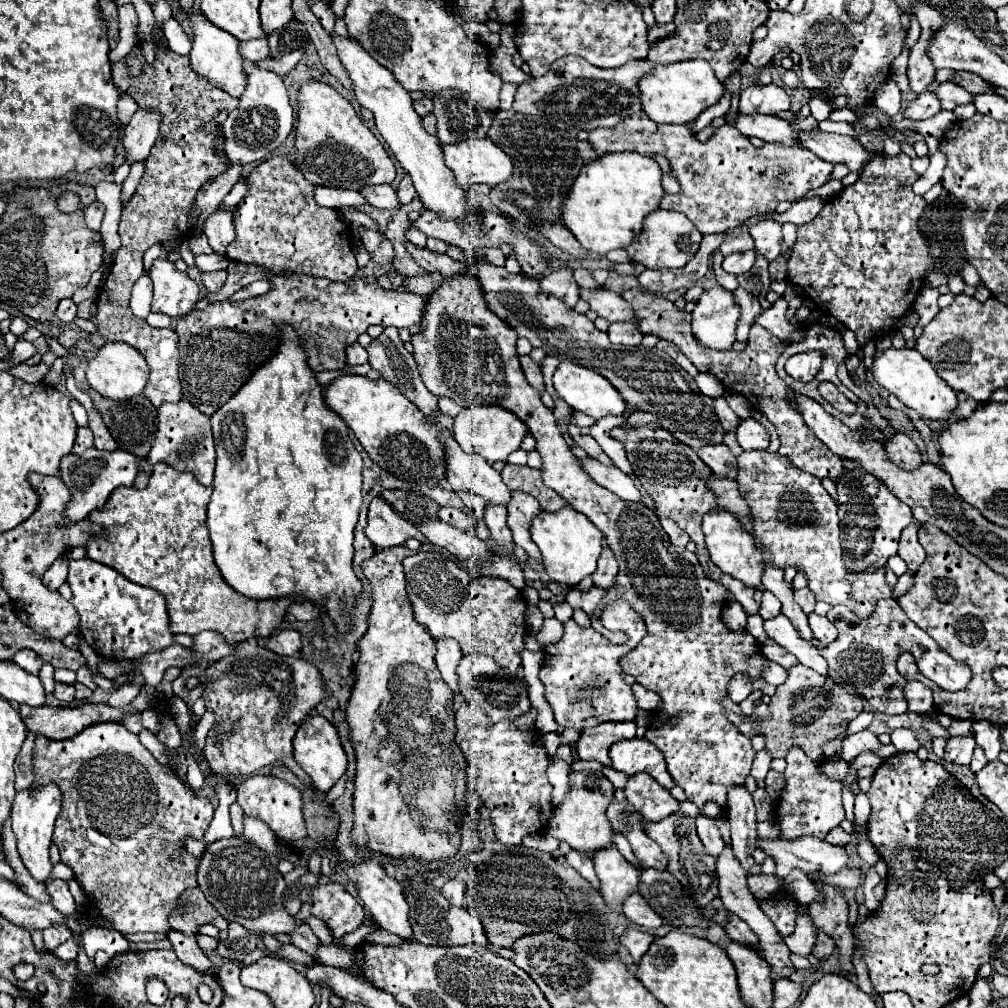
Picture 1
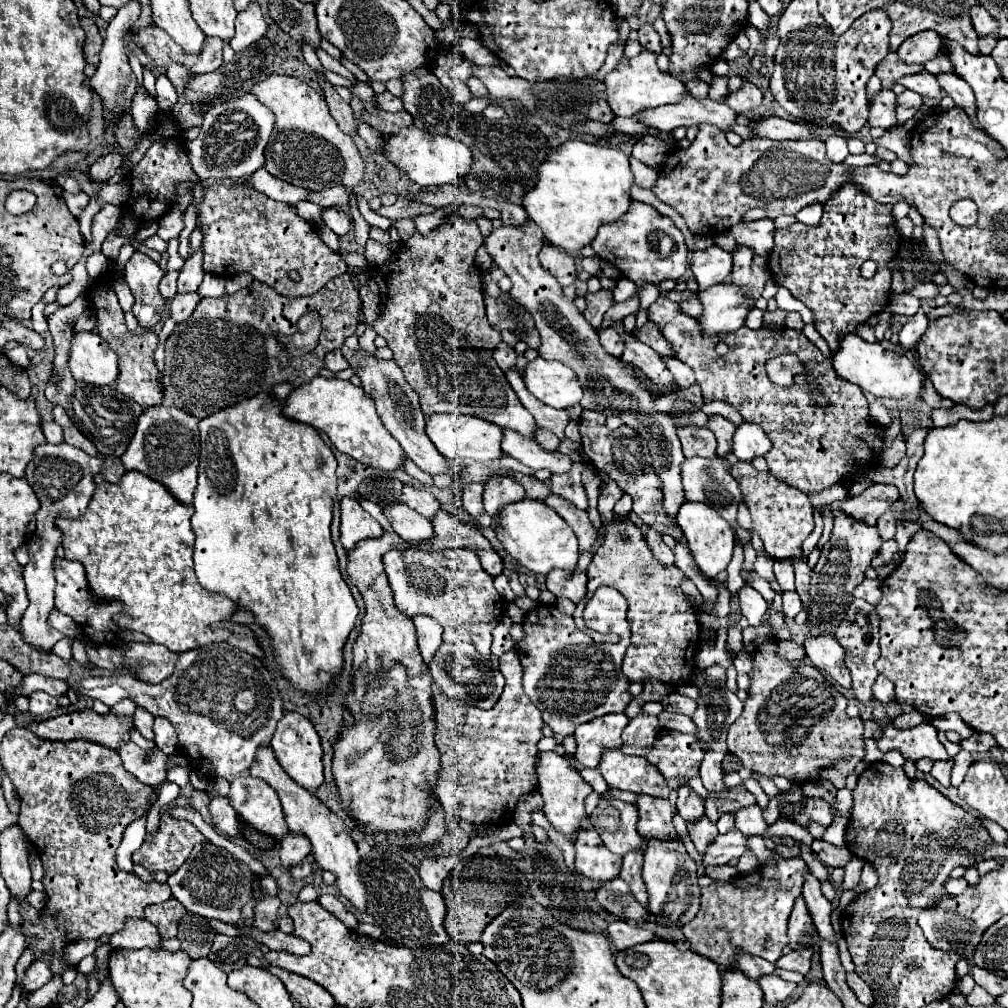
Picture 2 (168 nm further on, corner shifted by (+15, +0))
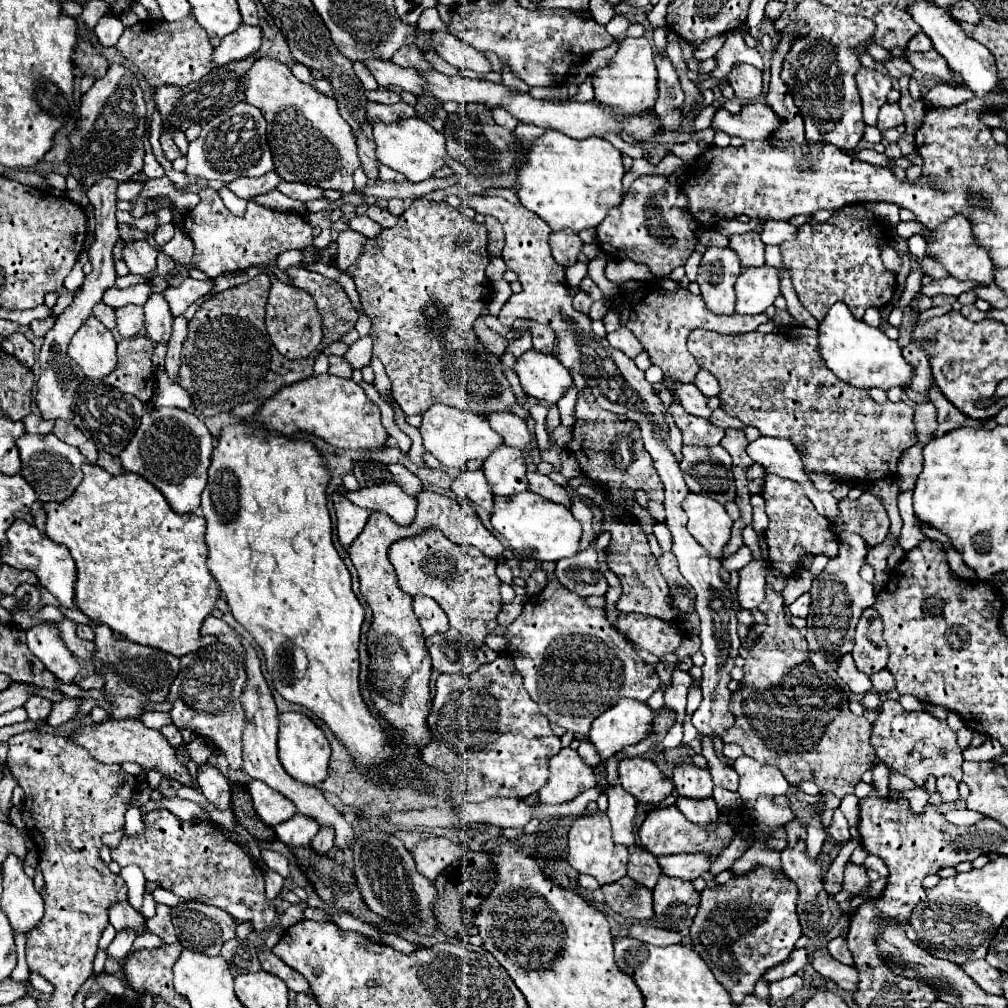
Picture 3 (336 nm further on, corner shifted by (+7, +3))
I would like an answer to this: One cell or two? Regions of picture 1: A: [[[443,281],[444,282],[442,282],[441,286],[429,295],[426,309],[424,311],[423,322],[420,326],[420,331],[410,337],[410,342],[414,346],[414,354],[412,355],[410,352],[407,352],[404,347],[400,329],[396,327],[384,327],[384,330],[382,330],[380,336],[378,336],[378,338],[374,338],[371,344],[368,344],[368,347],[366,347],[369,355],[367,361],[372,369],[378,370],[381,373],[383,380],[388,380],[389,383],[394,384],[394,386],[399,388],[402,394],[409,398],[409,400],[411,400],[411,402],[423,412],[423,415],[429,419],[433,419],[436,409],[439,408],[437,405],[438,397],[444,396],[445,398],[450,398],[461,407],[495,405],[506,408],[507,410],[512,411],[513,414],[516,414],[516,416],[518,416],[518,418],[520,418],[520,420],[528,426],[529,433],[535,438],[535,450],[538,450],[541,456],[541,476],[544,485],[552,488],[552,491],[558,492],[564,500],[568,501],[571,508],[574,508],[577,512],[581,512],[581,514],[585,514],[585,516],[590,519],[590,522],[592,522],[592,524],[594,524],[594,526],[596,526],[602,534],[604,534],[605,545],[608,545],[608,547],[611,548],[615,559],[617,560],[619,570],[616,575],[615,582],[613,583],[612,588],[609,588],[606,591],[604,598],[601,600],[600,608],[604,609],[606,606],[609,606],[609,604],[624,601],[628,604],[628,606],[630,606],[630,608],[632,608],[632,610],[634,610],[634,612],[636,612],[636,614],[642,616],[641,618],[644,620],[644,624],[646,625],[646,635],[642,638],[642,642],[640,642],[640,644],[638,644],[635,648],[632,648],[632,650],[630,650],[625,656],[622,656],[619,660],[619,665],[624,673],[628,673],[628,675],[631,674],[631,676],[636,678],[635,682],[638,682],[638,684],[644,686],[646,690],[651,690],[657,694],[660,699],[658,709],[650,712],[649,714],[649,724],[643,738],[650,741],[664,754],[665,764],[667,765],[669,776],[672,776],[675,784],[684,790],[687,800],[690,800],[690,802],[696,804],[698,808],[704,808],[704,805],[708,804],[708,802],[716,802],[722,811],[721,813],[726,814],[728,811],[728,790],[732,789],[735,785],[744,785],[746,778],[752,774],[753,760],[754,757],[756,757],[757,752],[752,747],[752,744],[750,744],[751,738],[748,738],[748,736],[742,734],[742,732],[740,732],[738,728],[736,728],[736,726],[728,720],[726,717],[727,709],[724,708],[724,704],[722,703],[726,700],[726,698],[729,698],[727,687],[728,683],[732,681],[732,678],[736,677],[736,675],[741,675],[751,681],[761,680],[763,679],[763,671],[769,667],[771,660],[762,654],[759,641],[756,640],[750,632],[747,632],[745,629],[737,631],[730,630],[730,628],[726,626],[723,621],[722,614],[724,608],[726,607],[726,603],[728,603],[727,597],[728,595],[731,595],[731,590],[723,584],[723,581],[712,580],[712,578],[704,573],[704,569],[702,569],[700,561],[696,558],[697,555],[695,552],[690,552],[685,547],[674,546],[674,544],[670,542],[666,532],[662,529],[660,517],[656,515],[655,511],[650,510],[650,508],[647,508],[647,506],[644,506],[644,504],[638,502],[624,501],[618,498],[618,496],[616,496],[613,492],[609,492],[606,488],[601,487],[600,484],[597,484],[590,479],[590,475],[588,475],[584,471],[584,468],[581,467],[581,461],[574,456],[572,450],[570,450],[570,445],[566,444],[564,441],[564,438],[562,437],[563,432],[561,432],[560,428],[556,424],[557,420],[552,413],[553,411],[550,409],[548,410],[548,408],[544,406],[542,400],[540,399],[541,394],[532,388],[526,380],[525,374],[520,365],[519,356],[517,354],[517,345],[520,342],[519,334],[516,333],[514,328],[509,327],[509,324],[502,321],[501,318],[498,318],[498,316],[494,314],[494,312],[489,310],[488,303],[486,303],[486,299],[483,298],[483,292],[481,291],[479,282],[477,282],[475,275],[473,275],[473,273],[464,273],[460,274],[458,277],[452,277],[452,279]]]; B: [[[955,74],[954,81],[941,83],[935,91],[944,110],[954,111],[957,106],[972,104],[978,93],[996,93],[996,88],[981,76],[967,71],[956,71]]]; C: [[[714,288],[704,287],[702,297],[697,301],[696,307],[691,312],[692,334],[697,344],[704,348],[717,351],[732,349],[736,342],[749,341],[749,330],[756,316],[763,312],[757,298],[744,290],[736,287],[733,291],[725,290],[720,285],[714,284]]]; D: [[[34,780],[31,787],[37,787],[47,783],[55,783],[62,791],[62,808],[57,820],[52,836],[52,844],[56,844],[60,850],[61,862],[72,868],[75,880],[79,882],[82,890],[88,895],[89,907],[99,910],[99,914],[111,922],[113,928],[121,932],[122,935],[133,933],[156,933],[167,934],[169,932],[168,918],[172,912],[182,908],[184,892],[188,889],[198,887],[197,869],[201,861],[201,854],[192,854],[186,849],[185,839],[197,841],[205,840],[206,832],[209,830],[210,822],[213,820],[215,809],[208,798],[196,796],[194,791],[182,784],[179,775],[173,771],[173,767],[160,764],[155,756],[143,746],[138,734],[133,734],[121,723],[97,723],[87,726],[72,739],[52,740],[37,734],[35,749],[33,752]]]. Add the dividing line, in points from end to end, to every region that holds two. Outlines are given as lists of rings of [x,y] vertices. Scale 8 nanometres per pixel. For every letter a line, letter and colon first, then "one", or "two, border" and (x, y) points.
A: two, border (413, 354), (421, 380), (437, 397)
B: two, border (952, 81), (962, 85), (974, 95)
C: two, border (732, 291), (733, 300), (739, 310), (734, 334), (737, 339)
D: one

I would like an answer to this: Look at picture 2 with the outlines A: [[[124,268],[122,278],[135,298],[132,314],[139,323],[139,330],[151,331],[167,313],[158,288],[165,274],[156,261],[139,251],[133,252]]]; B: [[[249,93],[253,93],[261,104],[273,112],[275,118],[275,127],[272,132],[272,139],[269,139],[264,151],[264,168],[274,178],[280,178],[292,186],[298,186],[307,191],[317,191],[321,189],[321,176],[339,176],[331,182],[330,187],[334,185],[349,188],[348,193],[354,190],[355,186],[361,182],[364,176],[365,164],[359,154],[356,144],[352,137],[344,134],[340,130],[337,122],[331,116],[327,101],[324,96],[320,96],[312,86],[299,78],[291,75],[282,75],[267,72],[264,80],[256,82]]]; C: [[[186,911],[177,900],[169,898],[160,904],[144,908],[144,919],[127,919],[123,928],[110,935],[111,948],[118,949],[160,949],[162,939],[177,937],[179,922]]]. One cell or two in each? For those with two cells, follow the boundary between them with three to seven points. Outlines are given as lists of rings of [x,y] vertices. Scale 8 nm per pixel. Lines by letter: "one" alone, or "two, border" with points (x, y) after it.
A: one
B: one
C: two, border (144, 919), (156, 928), (161, 939)

